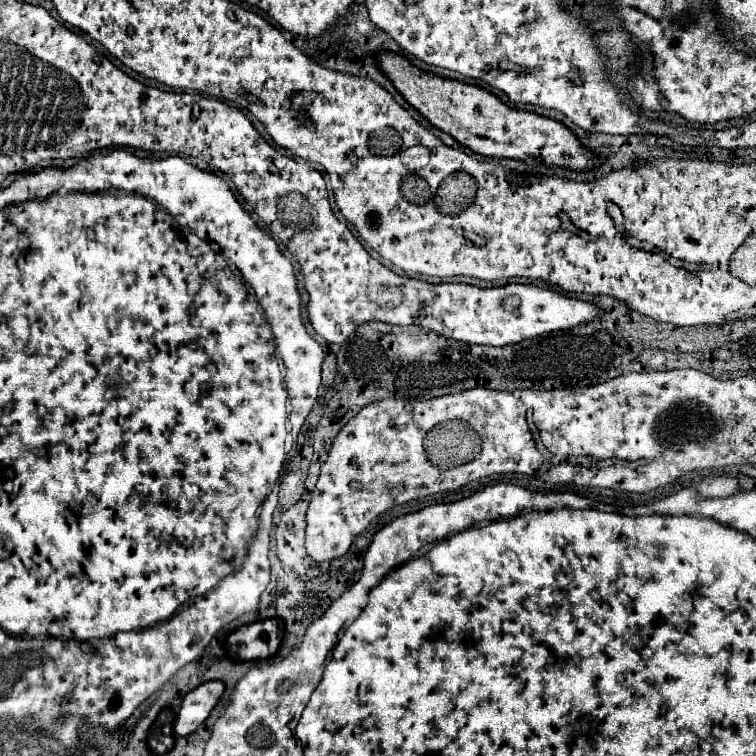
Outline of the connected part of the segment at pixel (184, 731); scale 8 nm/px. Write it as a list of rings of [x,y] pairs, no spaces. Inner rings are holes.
[[[218,680],[204,682],[192,692],[184,696],[182,708],[178,712],[178,720],[174,726],[174,732],[178,736],[188,736],[196,732],[210,716],[210,712],[218,706],[220,698],[224,694],[224,684]]]

